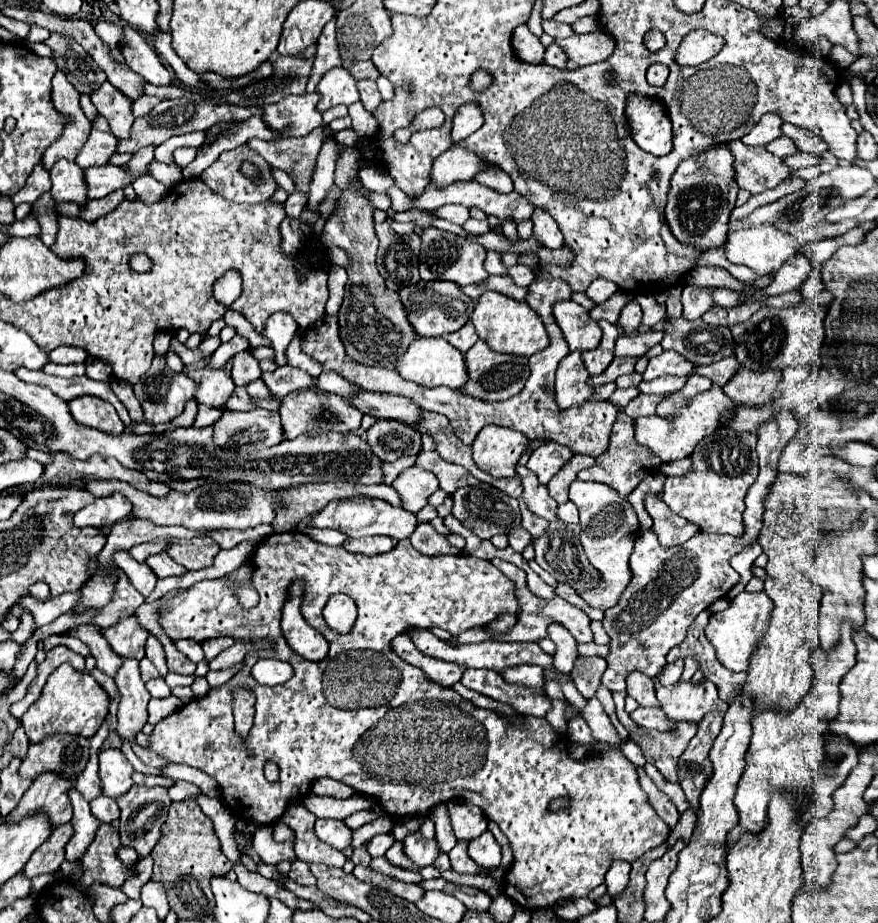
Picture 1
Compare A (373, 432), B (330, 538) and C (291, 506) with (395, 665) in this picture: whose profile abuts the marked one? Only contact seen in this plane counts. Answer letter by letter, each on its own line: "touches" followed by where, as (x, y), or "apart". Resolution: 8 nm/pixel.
A: apart
B: touches (323, 542)
C: touches (285, 532)

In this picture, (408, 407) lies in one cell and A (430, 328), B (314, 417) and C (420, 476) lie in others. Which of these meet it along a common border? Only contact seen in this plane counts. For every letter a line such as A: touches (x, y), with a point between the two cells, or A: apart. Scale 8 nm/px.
A: apart
B: touches (354, 407)
C: apart

